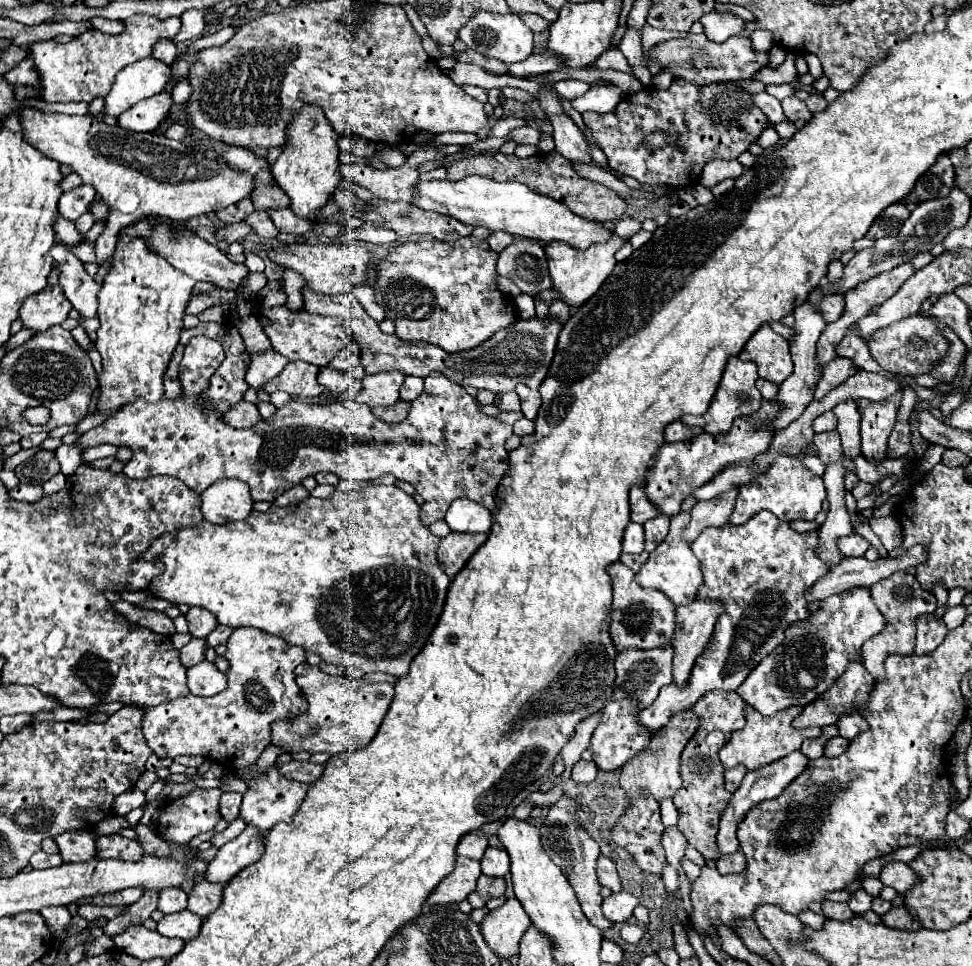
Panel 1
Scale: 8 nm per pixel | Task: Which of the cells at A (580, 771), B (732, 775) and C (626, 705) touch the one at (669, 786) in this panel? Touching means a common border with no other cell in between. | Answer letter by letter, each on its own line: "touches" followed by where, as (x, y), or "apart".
A: apart
B: apart
C: touches (639, 752)

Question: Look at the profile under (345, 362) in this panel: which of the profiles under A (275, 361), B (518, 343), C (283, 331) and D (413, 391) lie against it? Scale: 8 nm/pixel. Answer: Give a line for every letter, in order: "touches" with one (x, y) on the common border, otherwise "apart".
A: apart
B: touches (360, 357)
C: touches (339, 352)
D: apart

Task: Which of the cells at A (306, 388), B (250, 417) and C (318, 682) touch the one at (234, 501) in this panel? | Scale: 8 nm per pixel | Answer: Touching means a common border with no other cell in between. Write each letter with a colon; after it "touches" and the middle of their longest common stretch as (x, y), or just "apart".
A: apart
B: apart
C: apart

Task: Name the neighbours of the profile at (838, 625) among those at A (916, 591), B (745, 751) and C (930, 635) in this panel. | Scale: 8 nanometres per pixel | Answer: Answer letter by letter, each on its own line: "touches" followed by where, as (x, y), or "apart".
A: touches (880, 614)
B: touches (775, 712)
C: apart

